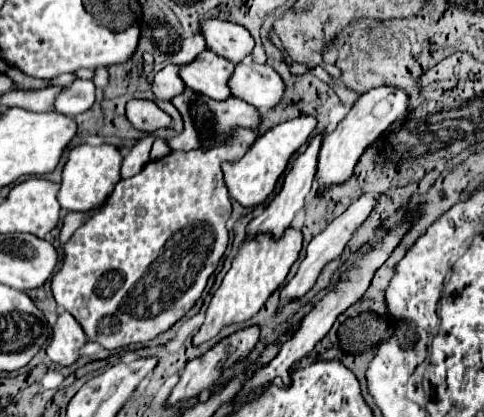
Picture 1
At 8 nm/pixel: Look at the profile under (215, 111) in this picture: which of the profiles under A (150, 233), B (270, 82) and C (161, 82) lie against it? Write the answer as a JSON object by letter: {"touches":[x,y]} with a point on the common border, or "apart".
{"A":{"touches":[215,146]},"B":{"touches":[247,102]},"C":{"touches":[179,94]}}

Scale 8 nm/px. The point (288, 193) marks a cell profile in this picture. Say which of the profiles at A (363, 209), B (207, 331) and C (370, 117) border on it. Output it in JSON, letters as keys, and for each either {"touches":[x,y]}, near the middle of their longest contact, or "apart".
{"A":"apart","B":{"touches":[269,235]},"C":{"touches":[318,154]}}

